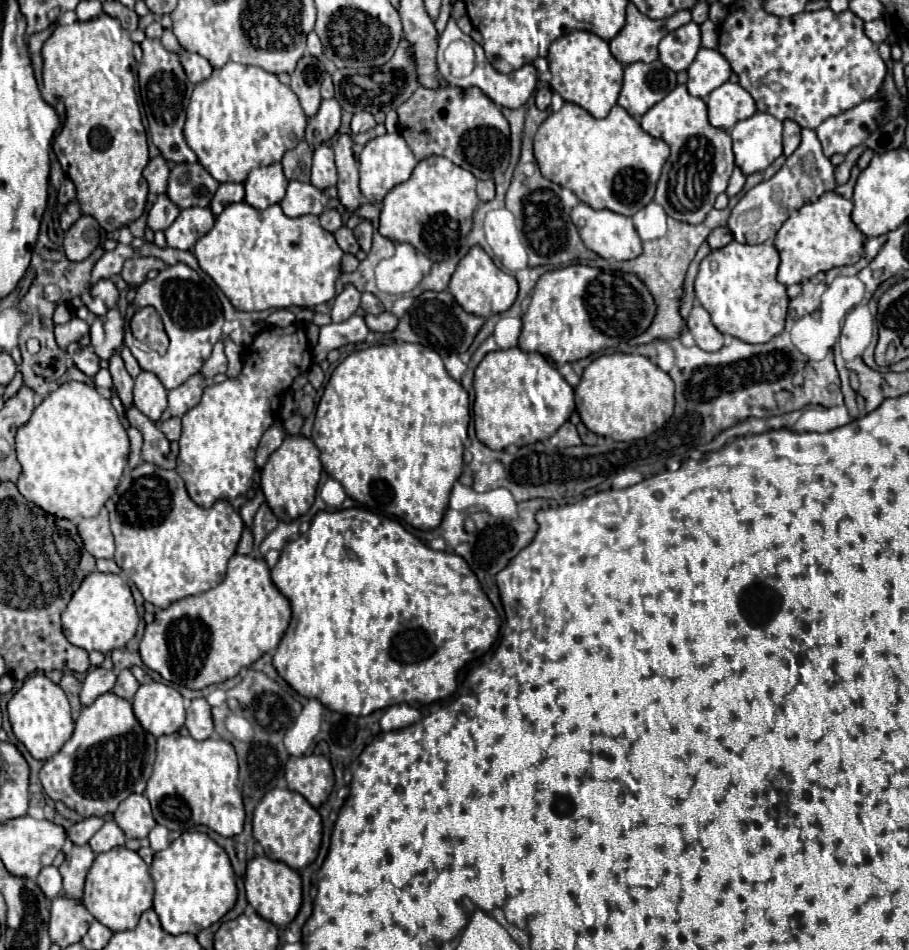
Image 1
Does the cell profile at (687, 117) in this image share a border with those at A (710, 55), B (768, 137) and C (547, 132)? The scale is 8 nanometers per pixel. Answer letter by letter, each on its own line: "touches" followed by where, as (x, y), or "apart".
A: touches (694, 95)
B: touches (732, 148)
C: touches (666, 158)

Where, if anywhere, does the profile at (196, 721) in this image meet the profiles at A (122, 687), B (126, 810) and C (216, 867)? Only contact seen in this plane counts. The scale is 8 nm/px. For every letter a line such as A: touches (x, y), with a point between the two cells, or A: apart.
A: apart
B: apart
C: apart

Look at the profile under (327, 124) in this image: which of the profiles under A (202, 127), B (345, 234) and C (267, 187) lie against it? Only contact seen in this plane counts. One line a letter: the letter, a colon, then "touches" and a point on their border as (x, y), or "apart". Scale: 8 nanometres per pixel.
A: touches (305, 128)
B: apart
C: apart

